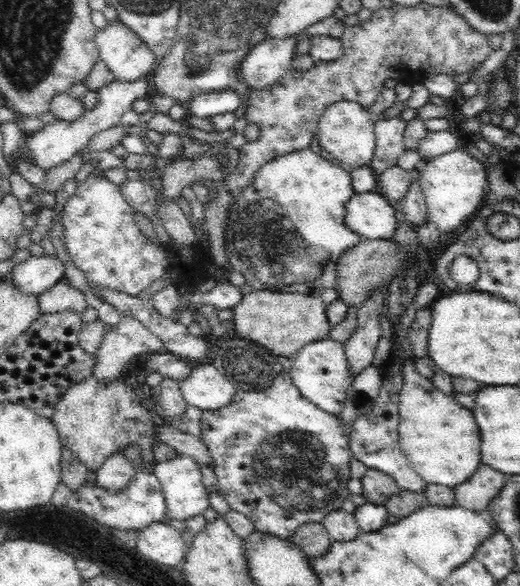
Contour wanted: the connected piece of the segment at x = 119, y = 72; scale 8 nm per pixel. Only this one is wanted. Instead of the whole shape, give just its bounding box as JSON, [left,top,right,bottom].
[95,19,158,81]

